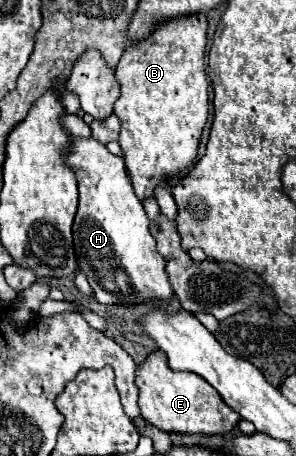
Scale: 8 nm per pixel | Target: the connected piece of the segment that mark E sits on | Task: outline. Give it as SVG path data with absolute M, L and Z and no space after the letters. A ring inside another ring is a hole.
M156 350L148 354L148 358L136 368L136 388L138 388L138 404L142 410L142 418L164 430L164 432L180 432L180 434L226 434L230 432L240 416L216 396L216 390L200 380L194 372L174 372L168 368L166 354Z

